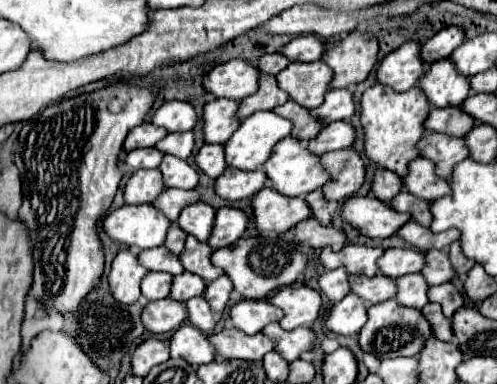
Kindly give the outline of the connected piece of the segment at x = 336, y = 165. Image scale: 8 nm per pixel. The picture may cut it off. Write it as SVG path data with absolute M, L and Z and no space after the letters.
M343 149L343 151L333 151L333 153L325 153L319 157L321 167L329 173L329 181L321 187L323 197L327 201L341 201L343 197L351 197L351 193L355 193L363 181L365 181L365 165L361 161L361 157L353 151L353 149Z

